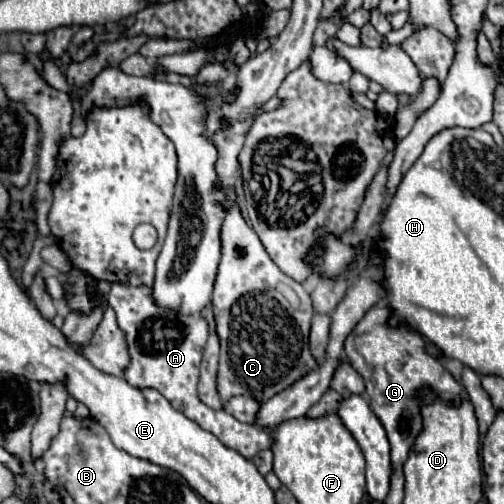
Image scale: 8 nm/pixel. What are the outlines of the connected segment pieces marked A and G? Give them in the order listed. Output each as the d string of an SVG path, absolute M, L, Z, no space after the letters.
M112 284L106 302L114 308L118 326L126 332L130 366L124 378L134 388L154 388L158 390L178 412L194 420L200 428L212 432L224 446L238 450L244 458L254 458L260 450L272 448L274 438L270 432L260 430L252 424L242 424L230 414L218 414L200 402L196 394L198 386L198 366L202 360L202 348L208 338L208 324L202 316L178 316L172 310L162 310L154 306L148 286L128 286Z
M384 304L372 306L356 328L348 334L344 342L344 352L356 372L362 372L366 394L372 412L384 424L390 442L390 460L392 460L392 482L390 488L404 488L402 464L408 460L408 452L416 436L422 432L422 414L420 414L420 390L428 386L436 396L460 396L464 386L452 378L452 374L428 352L426 340L414 330L390 328L388 322L390 310Z

